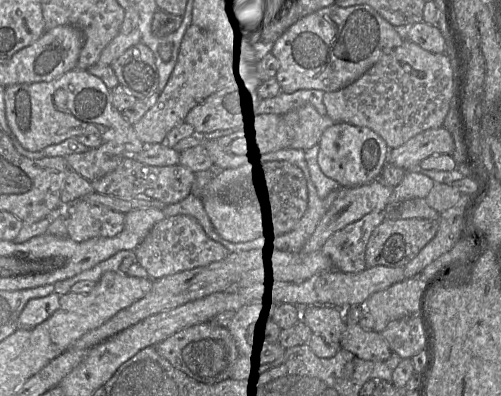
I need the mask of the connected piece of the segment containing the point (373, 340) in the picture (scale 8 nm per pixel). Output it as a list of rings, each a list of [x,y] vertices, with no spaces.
[[[347,323],[340,347],[357,358],[369,361],[386,361],[392,351],[382,333],[363,329],[359,323]]]

